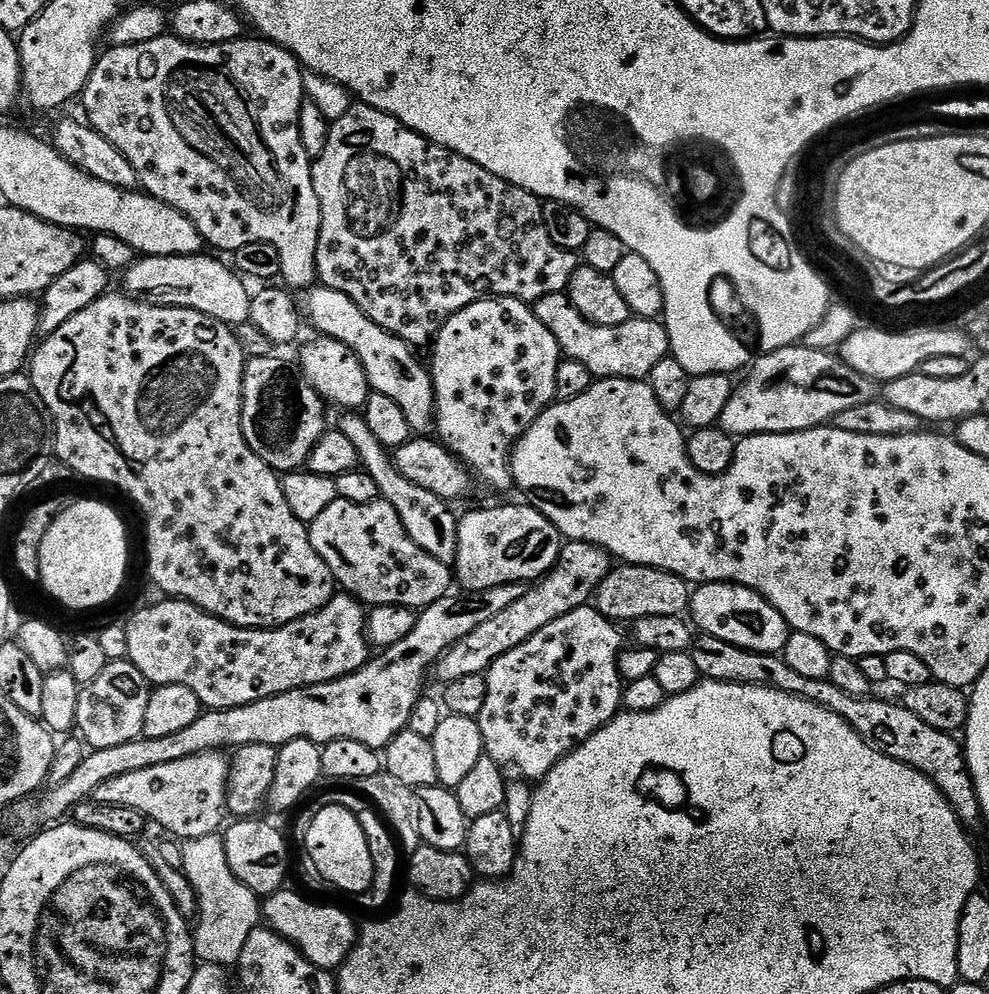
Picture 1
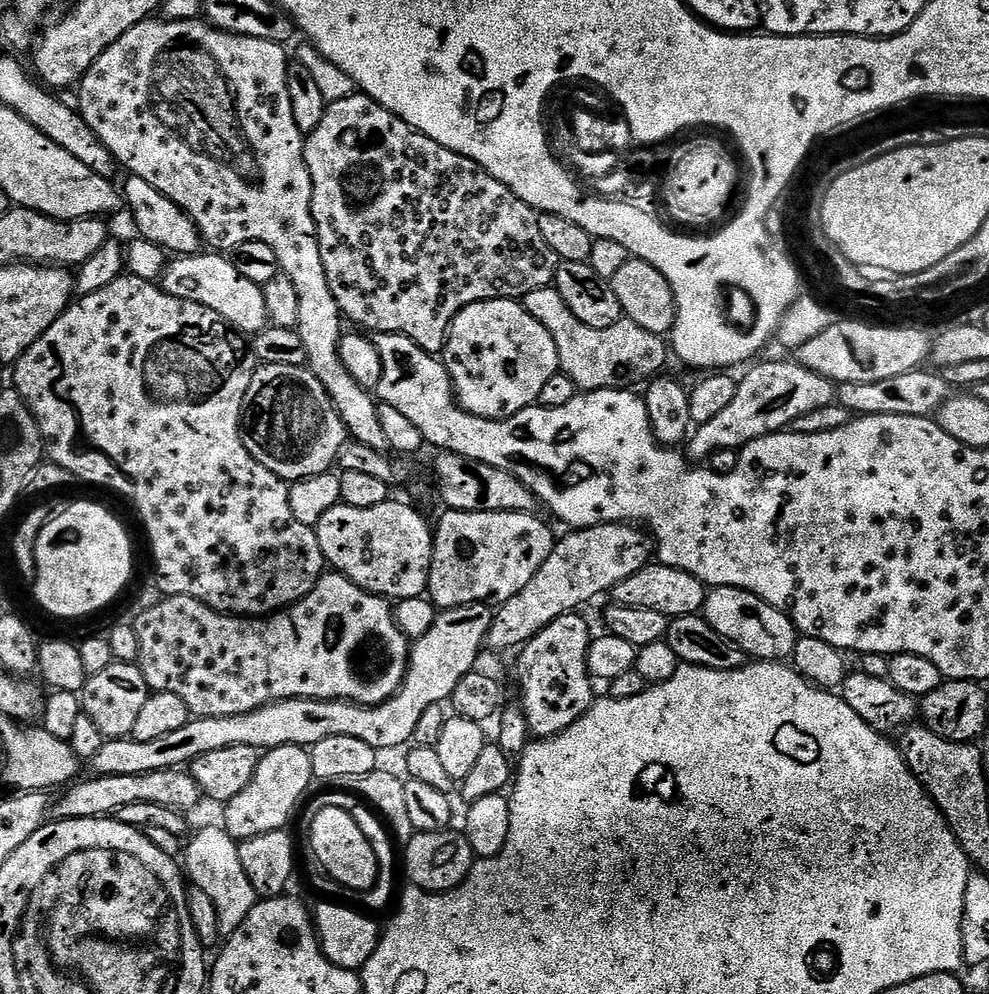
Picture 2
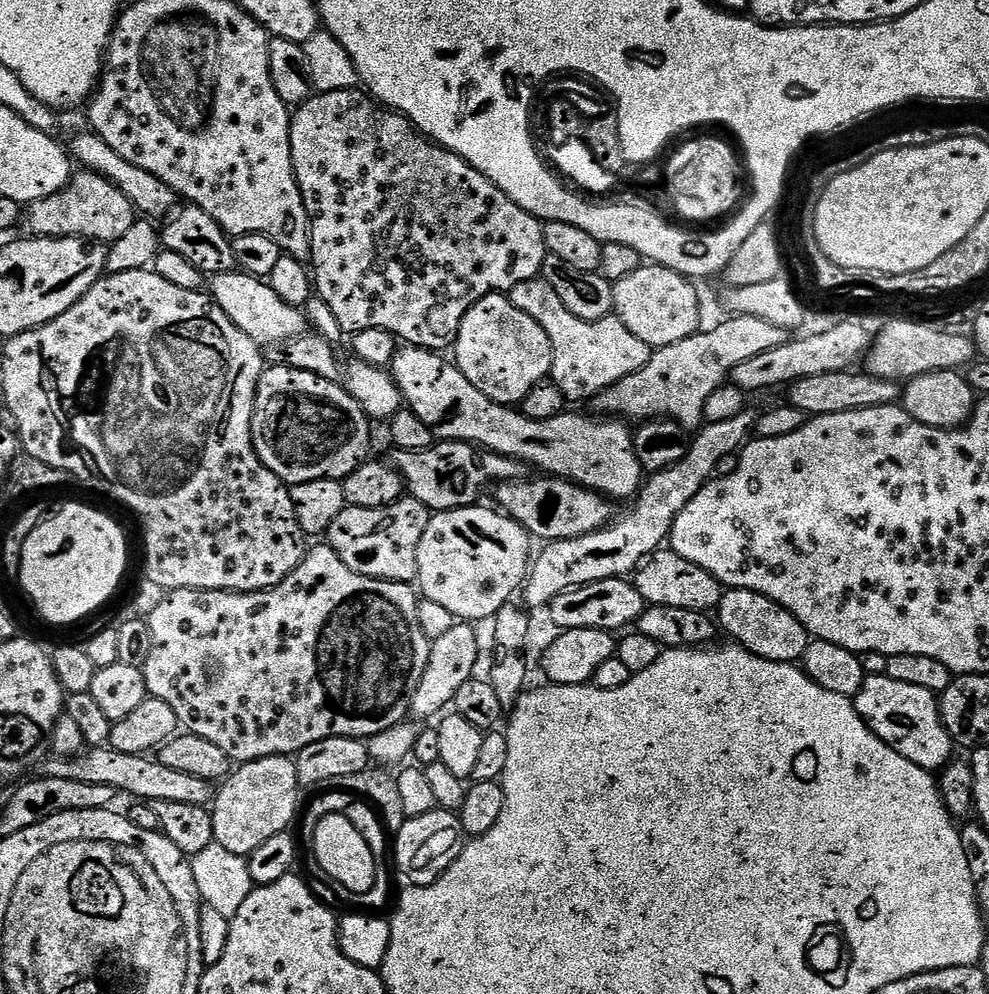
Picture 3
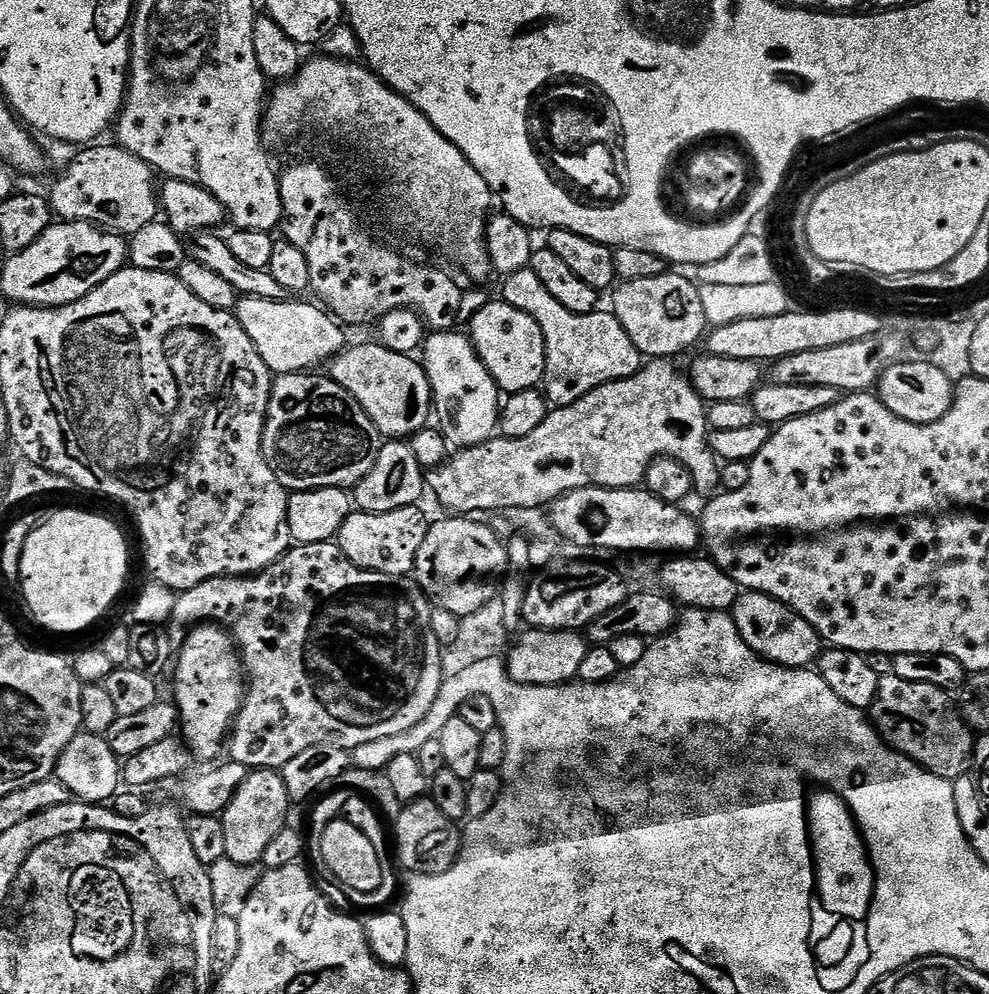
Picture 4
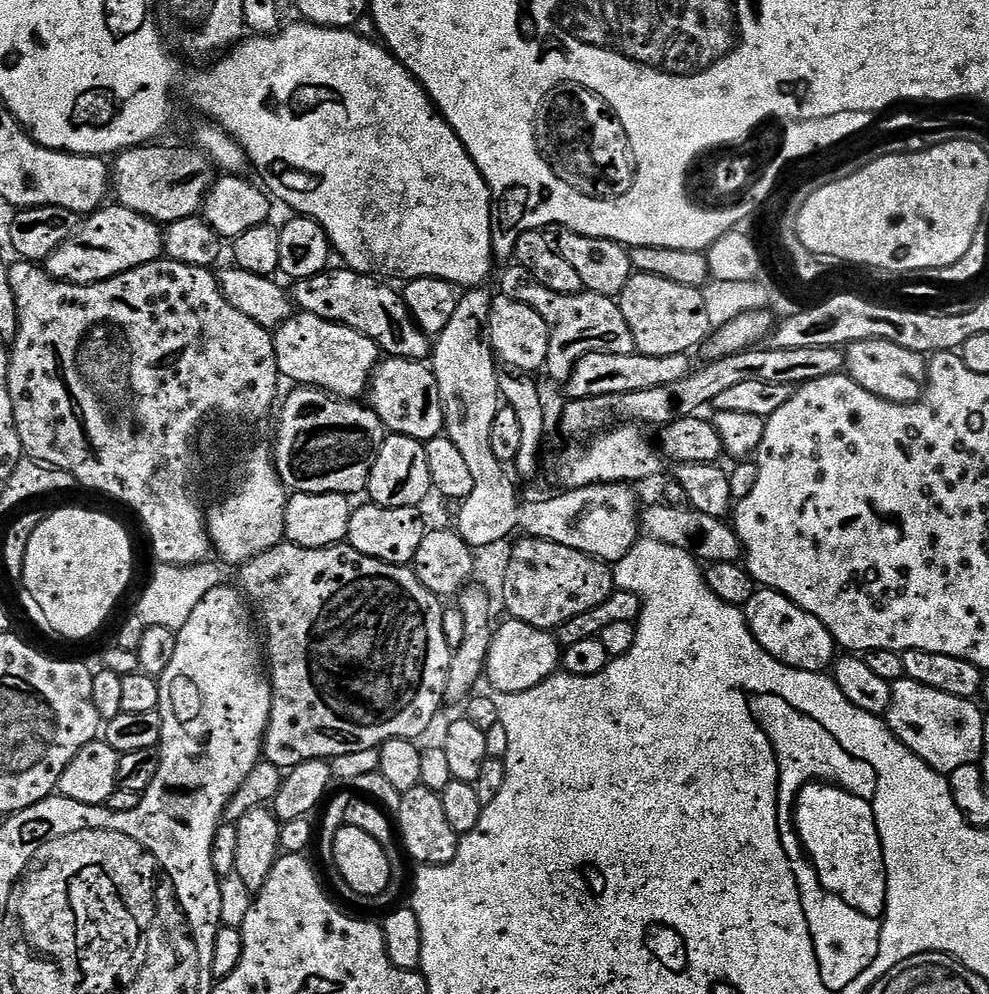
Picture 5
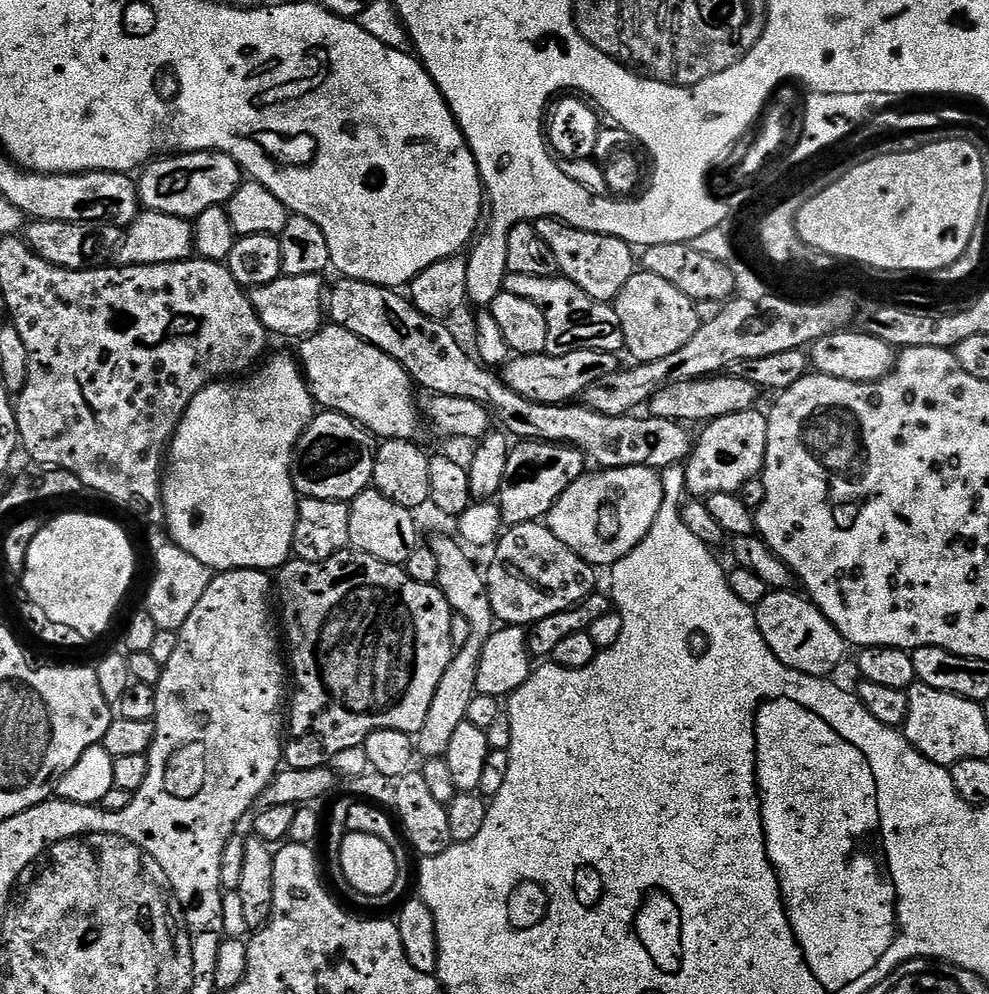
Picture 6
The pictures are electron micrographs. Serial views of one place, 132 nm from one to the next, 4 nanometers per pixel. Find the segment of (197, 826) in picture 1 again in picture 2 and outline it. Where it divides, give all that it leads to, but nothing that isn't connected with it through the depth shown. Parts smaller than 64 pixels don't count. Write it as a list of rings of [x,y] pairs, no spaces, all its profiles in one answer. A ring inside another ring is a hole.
[[[184,770],[151,772],[145,776],[93,775],[91,779],[92,780],[81,779],[79,782],[73,783],[71,787],[63,793],[65,796],[62,797],[57,804],[55,801],[55,803],[51,805],[51,815],[58,820],[112,816],[122,806],[130,806],[134,802],[157,804],[158,806],[175,808],[177,812],[188,814],[191,813],[191,808],[194,807],[199,800],[202,800],[202,793],[198,782],[194,782],[192,775]]]

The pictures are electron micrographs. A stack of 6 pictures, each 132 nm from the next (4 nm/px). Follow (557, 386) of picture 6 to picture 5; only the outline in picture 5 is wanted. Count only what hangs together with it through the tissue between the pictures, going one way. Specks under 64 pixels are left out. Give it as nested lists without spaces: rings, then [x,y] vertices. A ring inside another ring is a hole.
[[[638,351],[630,354],[586,354],[566,381],[566,396],[568,400],[589,400],[595,396],[630,394],[638,390],[654,390],[654,386],[670,386],[670,382],[678,382],[678,378],[686,378],[693,371],[692,358],[686,352],[669,356],[643,356]]]

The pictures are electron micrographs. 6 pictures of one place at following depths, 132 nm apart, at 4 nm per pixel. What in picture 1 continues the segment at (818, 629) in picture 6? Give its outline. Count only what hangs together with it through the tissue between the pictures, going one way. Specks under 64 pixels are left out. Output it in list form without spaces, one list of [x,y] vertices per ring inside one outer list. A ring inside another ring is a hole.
[[[741,584],[699,585],[692,593],[690,620],[703,635],[722,638],[722,642],[730,642],[751,652],[783,653],[790,635],[782,614],[778,614],[770,602]]]

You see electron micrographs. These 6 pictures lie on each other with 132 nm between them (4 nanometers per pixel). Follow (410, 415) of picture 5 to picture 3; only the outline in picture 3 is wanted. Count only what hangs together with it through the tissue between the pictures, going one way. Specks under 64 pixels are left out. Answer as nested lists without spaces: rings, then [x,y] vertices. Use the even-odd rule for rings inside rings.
[[[305,334],[303,336],[295,336],[293,340],[289,340],[286,344],[273,347],[271,349],[273,356],[271,356],[271,359],[275,363],[286,364],[289,368],[297,368],[298,370],[306,370],[310,374],[318,374],[327,380],[342,381],[344,388],[363,406],[364,413],[373,421],[391,421],[393,416],[402,411],[404,396],[400,393],[400,387],[397,386],[396,379],[392,377],[391,371],[375,368],[356,358],[352,360],[353,364],[343,372],[340,369],[340,360],[336,357],[336,352],[332,348],[335,347],[325,340],[323,336]]]

